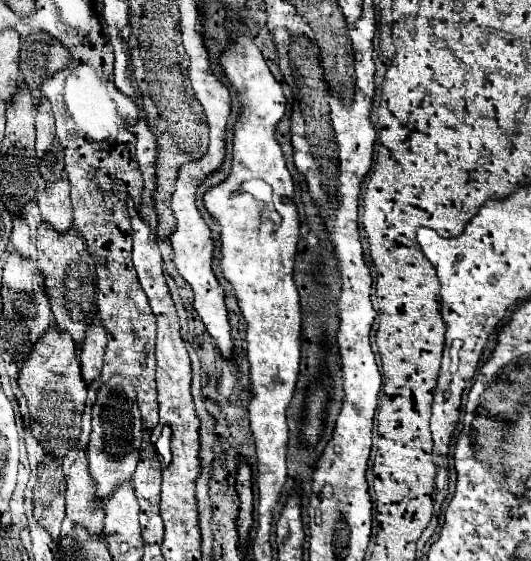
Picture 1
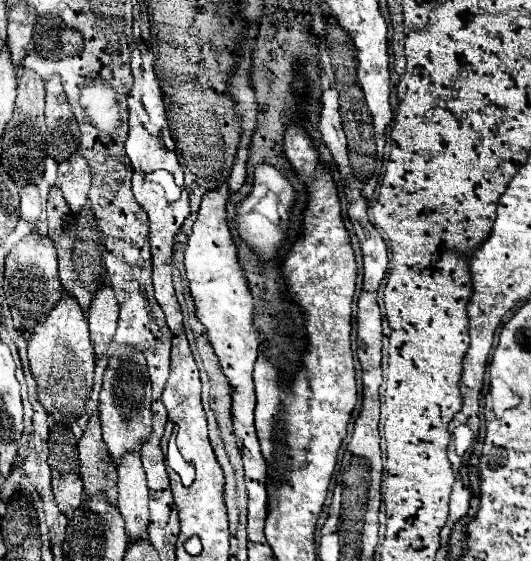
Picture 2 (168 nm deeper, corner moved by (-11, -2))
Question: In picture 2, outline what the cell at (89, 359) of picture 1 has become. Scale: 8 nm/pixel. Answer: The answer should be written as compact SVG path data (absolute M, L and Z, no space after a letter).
M101 286L87 310L91 340L93 340L93 348L95 348L97 356L105 354L105 350L117 330L117 318L119 318L117 298L115 298L111 286Z

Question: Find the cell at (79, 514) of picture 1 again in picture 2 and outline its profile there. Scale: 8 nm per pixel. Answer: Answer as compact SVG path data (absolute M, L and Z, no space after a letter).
M93 412L89 424L79 440L79 460L81 460L81 480L87 494L105 494L113 504L117 502L117 470L115 460L107 452L101 438L99 414Z

